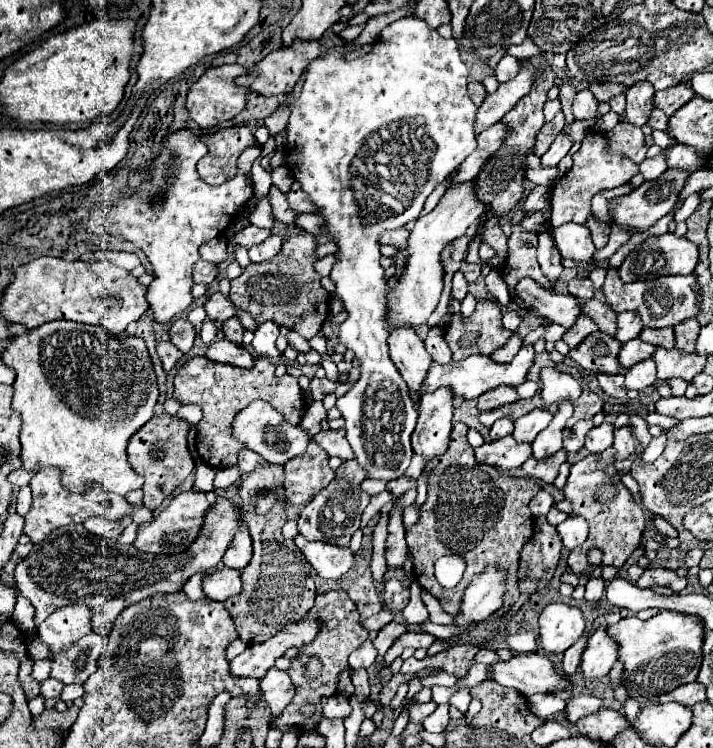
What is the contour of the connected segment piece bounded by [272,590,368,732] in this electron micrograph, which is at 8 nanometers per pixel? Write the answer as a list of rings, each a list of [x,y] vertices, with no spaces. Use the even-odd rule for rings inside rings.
[[[330,590],[330,592],[318,594],[314,606],[308,612],[308,620],[316,620],[316,622],[320,620],[320,630],[318,630],[316,638],[312,642],[300,646],[298,656],[292,658],[288,674],[290,674],[294,686],[296,686],[296,696],[294,696],[292,704],[288,704],[286,710],[272,722],[272,726],[280,728],[282,732],[286,732],[288,726],[298,726],[298,728],[302,728],[302,732],[316,730],[316,726],[318,726],[318,722],[322,718],[320,712],[316,712],[314,716],[306,716],[304,712],[300,712],[300,706],[304,706],[308,700],[318,702],[322,696],[336,694],[338,672],[348,664],[348,654],[354,648],[358,648],[368,638],[368,630],[360,626],[360,616],[358,616],[356,604],[350,600],[348,592],[344,592],[344,590]],[[308,656],[318,656],[322,660],[322,664],[324,664],[324,672],[322,672],[322,676],[318,680],[306,680],[306,678],[302,678],[302,666],[306,666]],[[326,692],[330,692],[330,694],[326,694]]]

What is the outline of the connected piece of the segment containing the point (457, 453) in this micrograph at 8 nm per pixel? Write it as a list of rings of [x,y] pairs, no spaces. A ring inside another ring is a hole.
[[[456,422],[452,444],[446,454],[438,460],[430,460],[422,470],[428,476],[428,498],[420,508],[420,520],[410,532],[406,532],[406,542],[414,556],[414,578],[424,590],[436,596],[442,608],[452,616],[456,616],[462,606],[464,588],[490,564],[506,570],[506,588],[510,588],[510,592],[502,598],[504,608],[510,608],[518,600],[518,584],[512,582],[512,578],[516,578],[516,566],[524,544],[534,536],[534,520],[528,510],[528,502],[542,490],[536,480],[512,476],[478,464],[466,434],[468,426],[464,422]],[[446,554],[460,554],[468,564],[462,582],[452,590],[440,586],[434,576],[434,562]]]

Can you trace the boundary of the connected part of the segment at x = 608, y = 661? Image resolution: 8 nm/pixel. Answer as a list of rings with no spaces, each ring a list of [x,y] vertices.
[[[600,626],[592,634],[592,638],[582,654],[580,668],[582,668],[584,680],[588,680],[588,682],[602,680],[612,670],[614,662],[616,662],[614,642],[606,636],[606,626]]]

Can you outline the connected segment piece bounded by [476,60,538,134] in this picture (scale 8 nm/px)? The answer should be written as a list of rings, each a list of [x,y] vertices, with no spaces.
[[[524,62],[518,76],[506,84],[500,84],[500,88],[494,94],[488,94],[482,102],[482,106],[478,108],[478,126],[476,132],[480,134],[482,130],[490,128],[494,122],[498,122],[510,108],[514,108],[514,104],[526,96],[534,84],[534,78],[538,76],[538,68],[534,68],[534,64]]]

